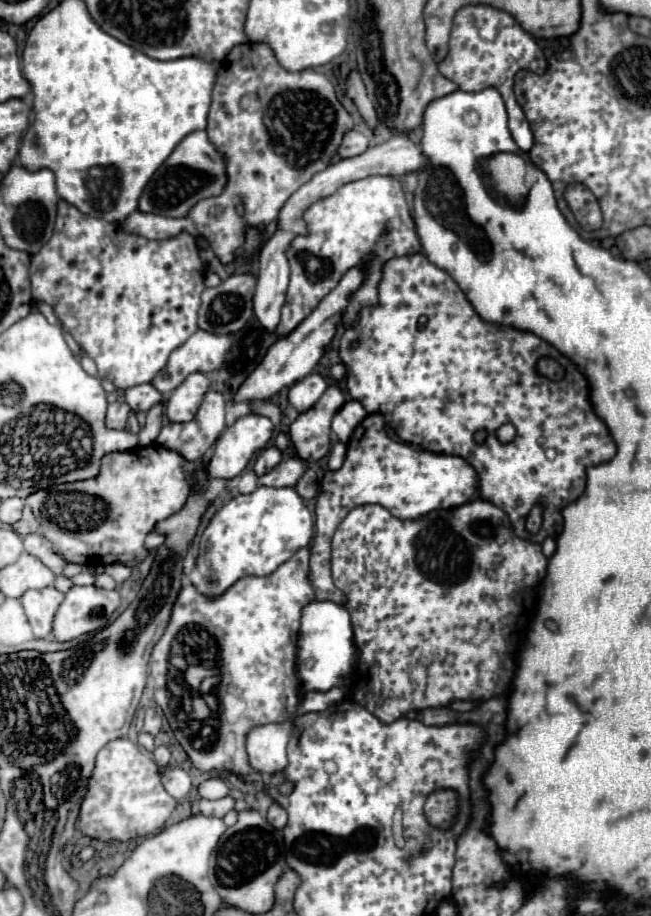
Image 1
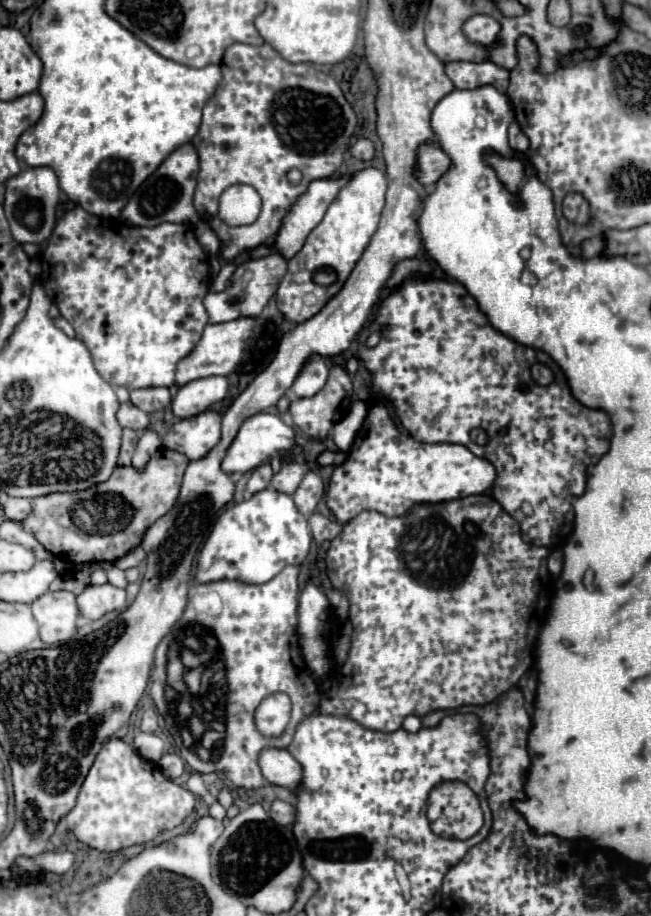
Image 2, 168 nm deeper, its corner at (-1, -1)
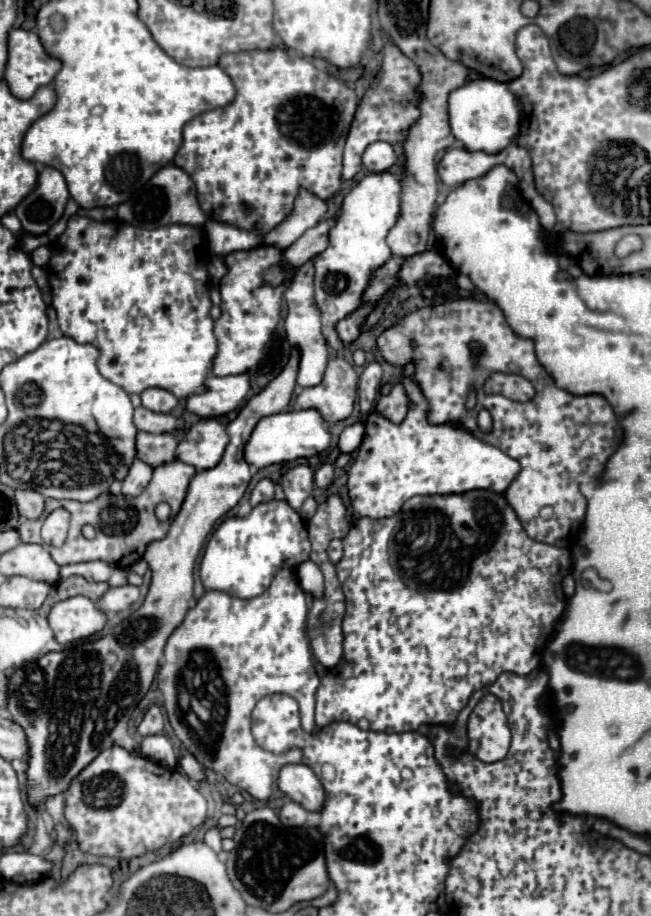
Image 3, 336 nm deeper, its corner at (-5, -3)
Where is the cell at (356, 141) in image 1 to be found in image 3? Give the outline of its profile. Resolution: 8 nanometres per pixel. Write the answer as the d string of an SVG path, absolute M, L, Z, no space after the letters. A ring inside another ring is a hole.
M372 142L362 156L362 164L370 172L384 172L396 162L396 154L388 142Z

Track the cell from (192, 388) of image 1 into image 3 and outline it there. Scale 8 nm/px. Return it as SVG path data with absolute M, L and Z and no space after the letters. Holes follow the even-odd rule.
M246 374L224 376L224 378L210 376L204 382L204 392L186 398L186 410L198 414L200 418L214 418L228 414L230 410L240 406L240 402L248 394L248 388L250 382Z

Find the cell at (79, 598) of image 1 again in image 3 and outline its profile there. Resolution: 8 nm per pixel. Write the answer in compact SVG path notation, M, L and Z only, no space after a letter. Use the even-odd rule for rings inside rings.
M124 584L118 588L108 588L108 592L96 602L96 606L106 614L108 612L120 612L120 610L130 608L138 600L138 596L140 596L140 592L136 586Z

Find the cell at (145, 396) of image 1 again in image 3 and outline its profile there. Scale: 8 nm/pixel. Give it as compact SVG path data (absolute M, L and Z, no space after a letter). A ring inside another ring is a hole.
M148 388L140 394L140 398L142 398L142 406L152 412L170 412L178 404L178 398L162 388Z

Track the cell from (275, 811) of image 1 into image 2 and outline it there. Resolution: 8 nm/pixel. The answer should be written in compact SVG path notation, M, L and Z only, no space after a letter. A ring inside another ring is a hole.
M276 800L272 804L272 810L270 810L270 818L280 824L280 826L290 826L294 824L296 820L296 808L288 802L282 802L282 800Z

